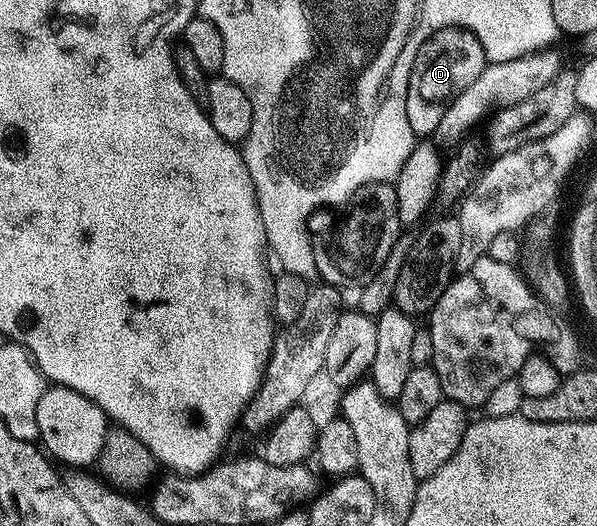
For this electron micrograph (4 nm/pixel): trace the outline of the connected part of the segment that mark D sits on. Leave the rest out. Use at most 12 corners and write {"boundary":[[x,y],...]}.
{"boundary":[[444,28],[419,46],[407,86],[407,122],[429,138],[479,78],[474,32]]}

